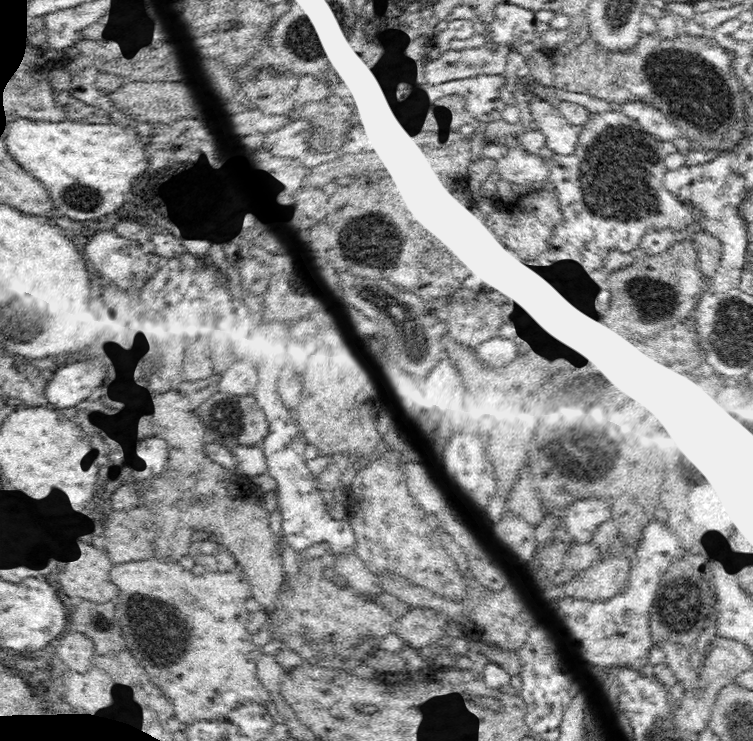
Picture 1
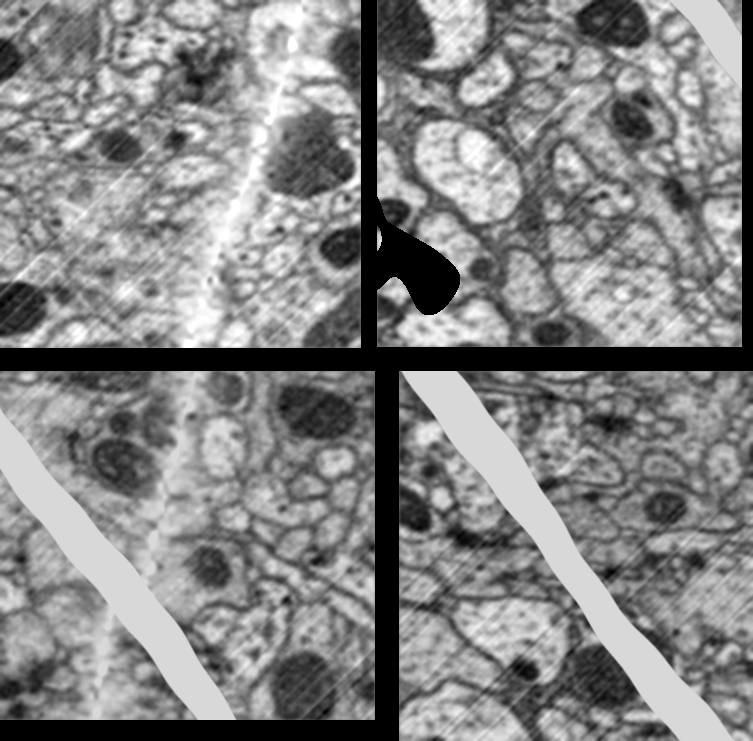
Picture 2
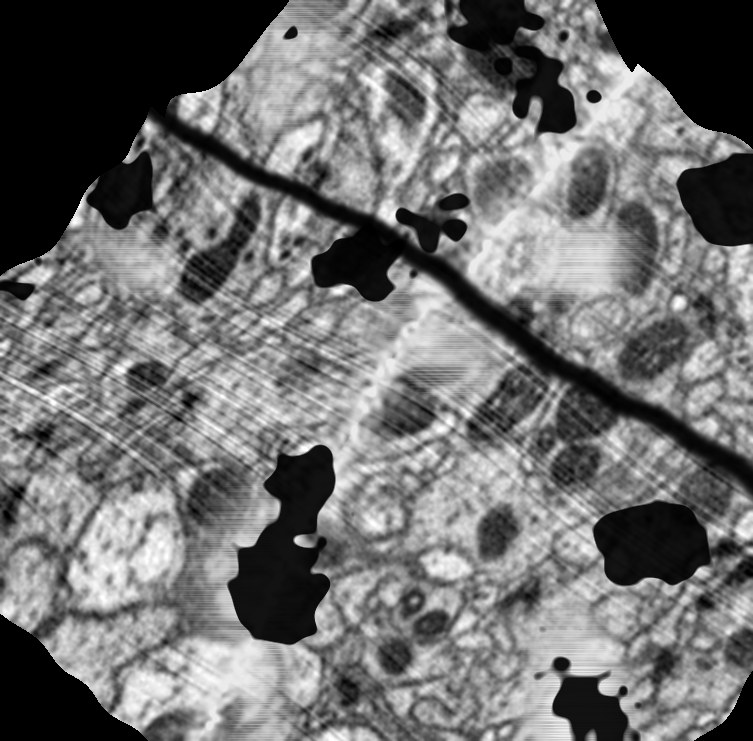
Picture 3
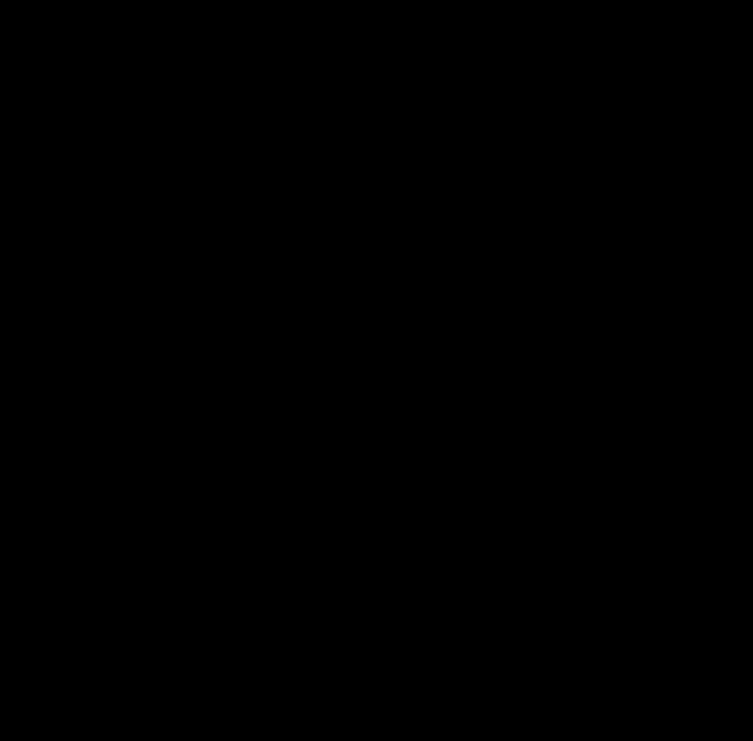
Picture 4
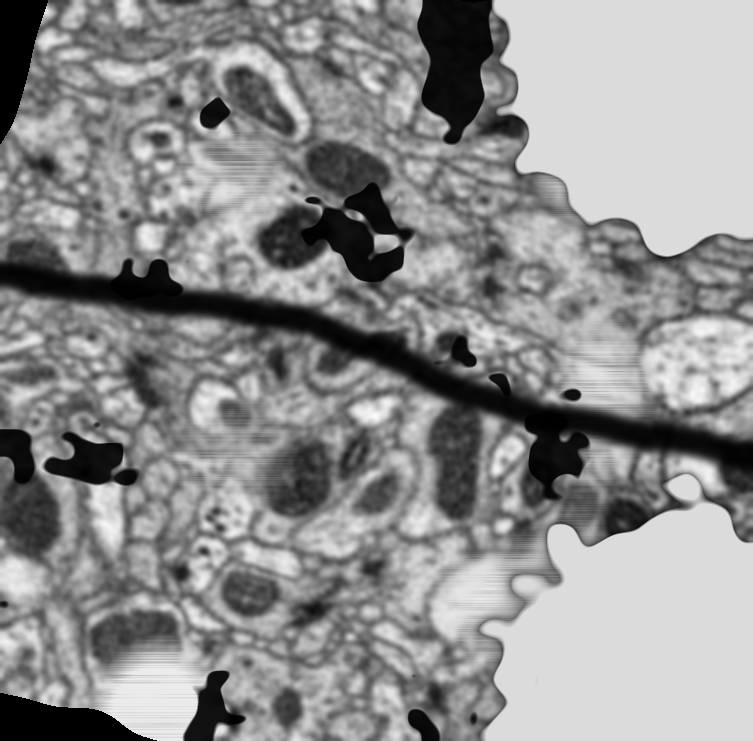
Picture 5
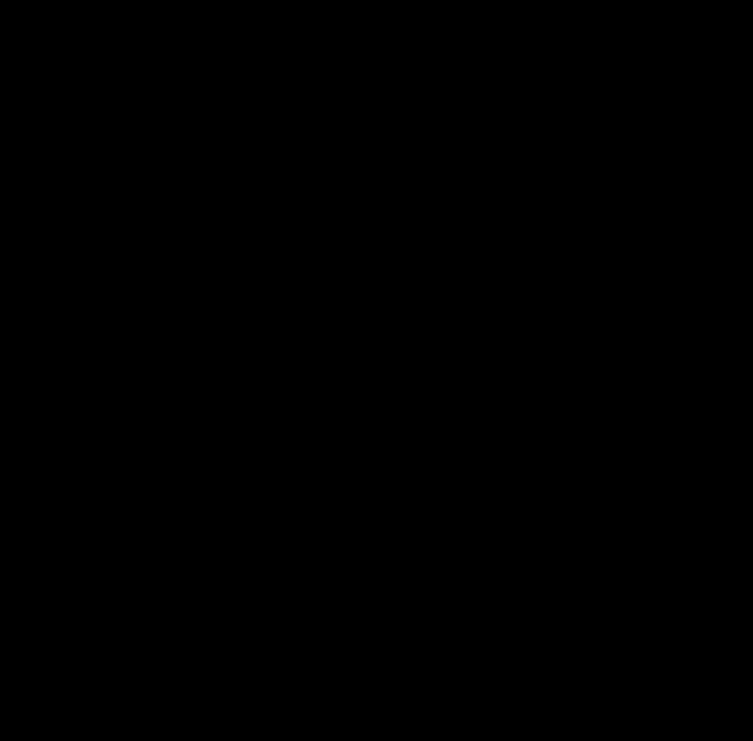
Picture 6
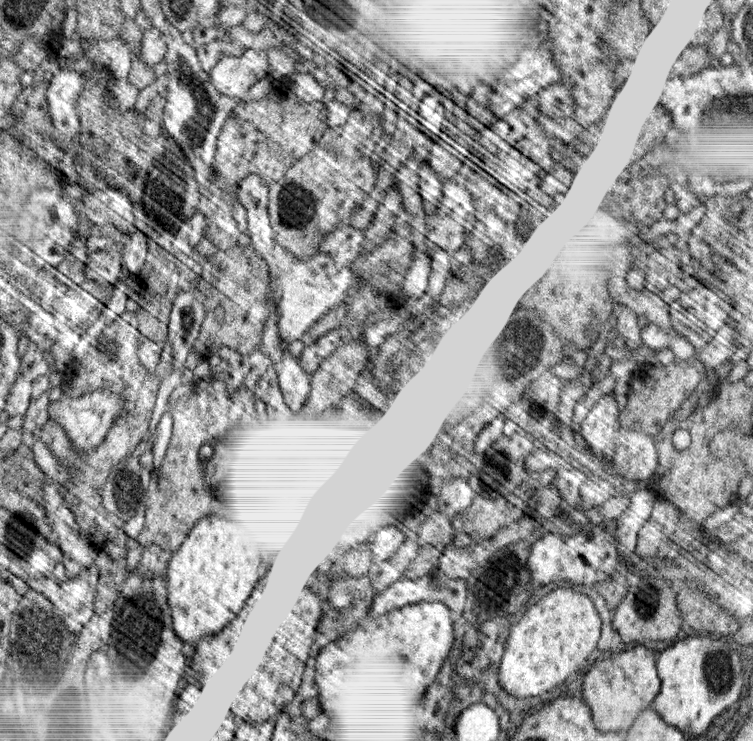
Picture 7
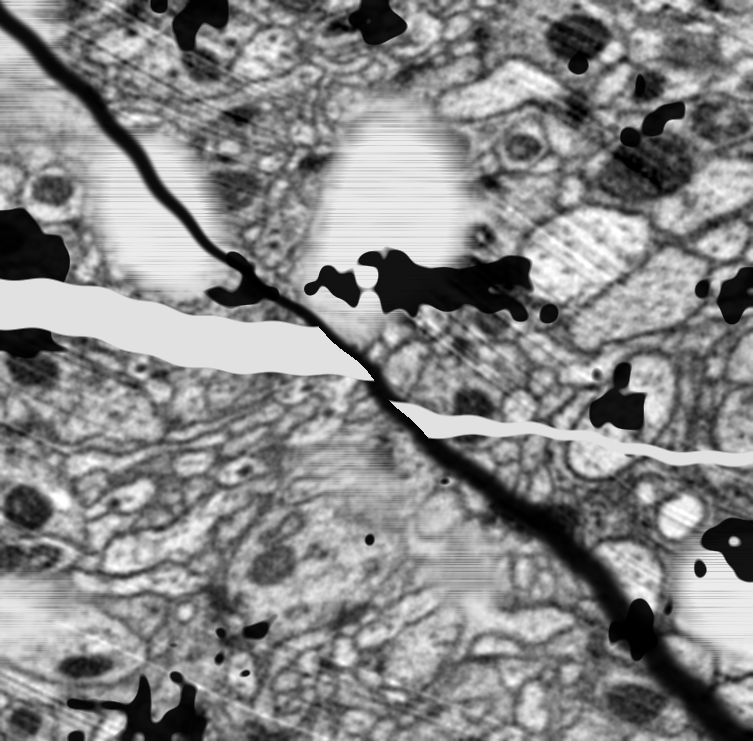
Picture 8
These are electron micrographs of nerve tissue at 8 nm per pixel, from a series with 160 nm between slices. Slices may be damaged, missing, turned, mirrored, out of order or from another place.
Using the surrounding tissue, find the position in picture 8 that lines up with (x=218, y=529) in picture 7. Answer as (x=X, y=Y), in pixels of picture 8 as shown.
(x=546, y=255)

